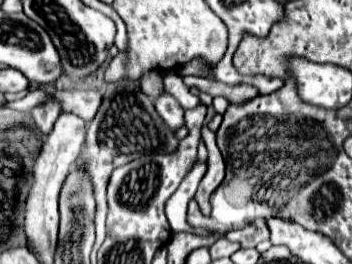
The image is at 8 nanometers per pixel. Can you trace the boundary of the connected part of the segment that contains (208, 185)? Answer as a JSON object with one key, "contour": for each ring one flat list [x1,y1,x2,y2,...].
{"contour":[[203,126,201,134,203,134,203,142,205,142,205,146,207,146,207,154,209,154,209,156,207,156,207,172,205,172,199,188,197,188,195,200,197,200,199,208,201,208,201,212,203,212,203,214,209,214,209,210,211,210,211,206,209,206,209,196,211,196,211,194,217,190,217,186,223,182,225,162,223,162,223,156,221,156,221,152,219,152,217,144,215,144,215,134,213,134,207,126]]}

